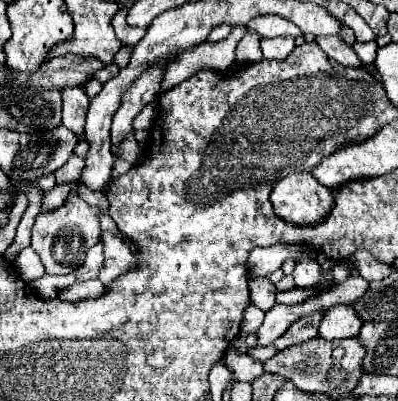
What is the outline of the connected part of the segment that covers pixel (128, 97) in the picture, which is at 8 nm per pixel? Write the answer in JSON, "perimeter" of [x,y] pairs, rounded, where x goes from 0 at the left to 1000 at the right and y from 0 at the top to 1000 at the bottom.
{"perimeter":[[[397,152],[397,162],[387,162],[382,172],[372,172],[367,182],[357,182],[357,192],[347,192],[347,202],[312,232],[307,242],[307,262],[286,287],[281,302],[281,387],[286,397],[302,392],[302,362],[312,352],[317,332],[337,332],[332,302],[342,297],[342,287],[357,277],[357,267],[367,257],[382,257],[397,247],[402,207],[407,207],[407,177],[412,177],[417,152]]]}

